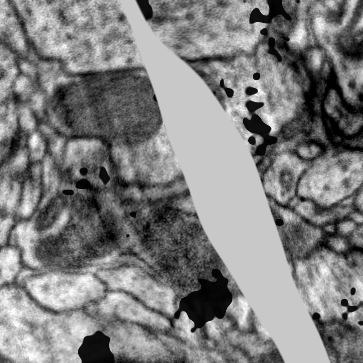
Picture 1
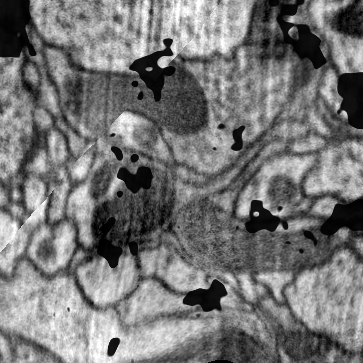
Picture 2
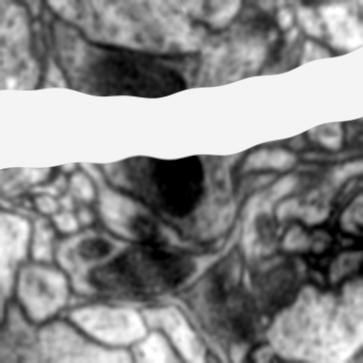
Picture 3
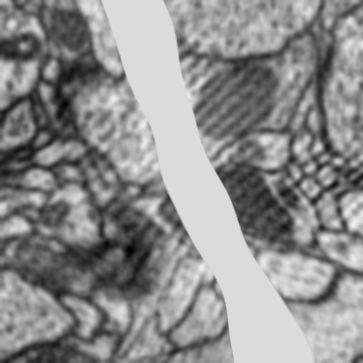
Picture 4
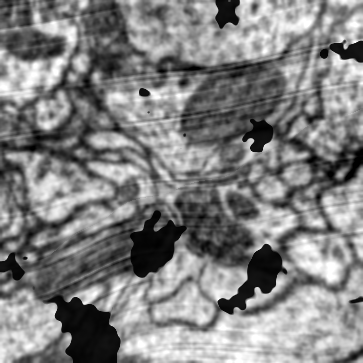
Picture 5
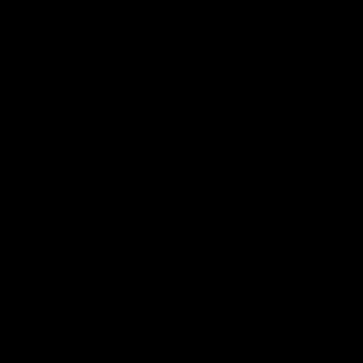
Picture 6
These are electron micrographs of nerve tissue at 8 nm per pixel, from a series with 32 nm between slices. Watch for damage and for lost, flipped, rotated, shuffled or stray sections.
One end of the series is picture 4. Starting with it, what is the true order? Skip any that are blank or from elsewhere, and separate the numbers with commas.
4, 3, 5, 2, 1

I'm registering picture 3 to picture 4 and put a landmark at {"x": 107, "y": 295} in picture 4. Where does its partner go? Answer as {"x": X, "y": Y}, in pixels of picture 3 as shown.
{"x": 244, "y": 338}

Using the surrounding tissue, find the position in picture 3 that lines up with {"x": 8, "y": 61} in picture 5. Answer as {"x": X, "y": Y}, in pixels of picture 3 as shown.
{"x": 356, "y": 8}

